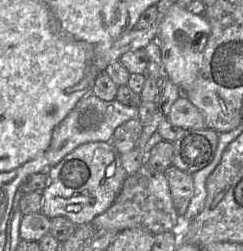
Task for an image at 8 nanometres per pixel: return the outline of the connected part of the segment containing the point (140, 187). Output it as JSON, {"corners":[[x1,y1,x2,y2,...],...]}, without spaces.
{"corners":[[147,161,133,175,127,176,113,204,102,214,96,216,91,224,97,229,116,230,140,228,157,235,175,232,183,224,173,205,168,180,163,172,155,170]]}

